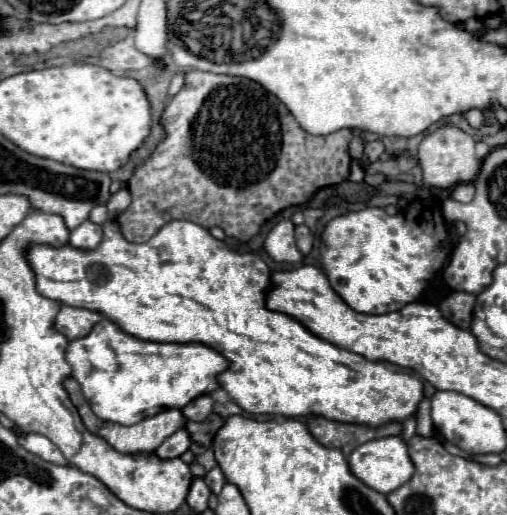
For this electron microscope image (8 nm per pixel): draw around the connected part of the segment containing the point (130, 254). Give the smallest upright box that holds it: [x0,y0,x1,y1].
[27,188,423,426]

